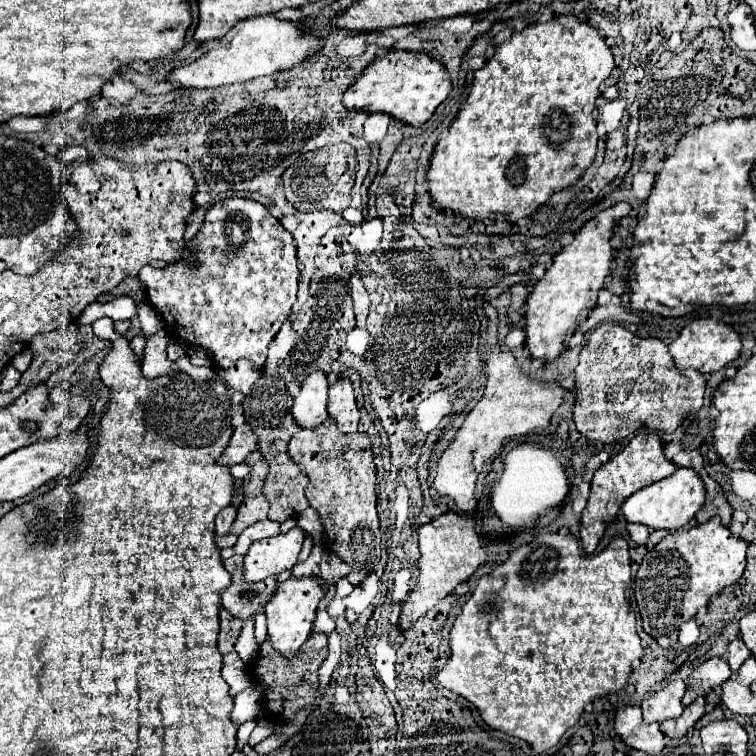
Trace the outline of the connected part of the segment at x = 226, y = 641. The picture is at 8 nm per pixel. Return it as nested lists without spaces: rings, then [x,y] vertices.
[[[219,609],[219,619],[221,619],[221,631],[219,631],[219,651],[223,655],[227,655],[229,651],[233,651],[239,631],[243,627],[243,621],[233,617],[227,609]]]

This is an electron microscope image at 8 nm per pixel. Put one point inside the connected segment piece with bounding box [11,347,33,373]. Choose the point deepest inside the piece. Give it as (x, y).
(22, 361)

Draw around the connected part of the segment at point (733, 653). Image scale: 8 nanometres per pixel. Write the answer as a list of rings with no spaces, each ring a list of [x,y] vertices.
[[[737,637],[737,639],[733,639],[731,643],[729,643],[729,647],[727,647],[727,653],[729,653],[729,659],[727,659],[727,663],[729,663],[729,667],[733,669],[733,671],[737,671],[739,667],[741,667],[741,663],[751,655],[751,651],[743,645],[743,641]]]

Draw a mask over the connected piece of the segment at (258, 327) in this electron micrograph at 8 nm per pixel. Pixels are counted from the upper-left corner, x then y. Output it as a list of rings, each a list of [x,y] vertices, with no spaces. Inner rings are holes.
[[[225,199],[207,209],[203,227],[189,243],[193,253],[197,245],[195,257],[199,267],[189,269],[187,265],[173,263],[163,269],[145,265],[139,271],[137,277],[147,291],[149,303],[163,317],[171,339],[209,351],[215,367],[229,369],[237,359],[249,359],[257,369],[261,369],[267,359],[267,347],[279,333],[285,319],[291,315],[291,305],[295,303],[297,295],[299,271],[291,233],[261,203],[249,199]]]

